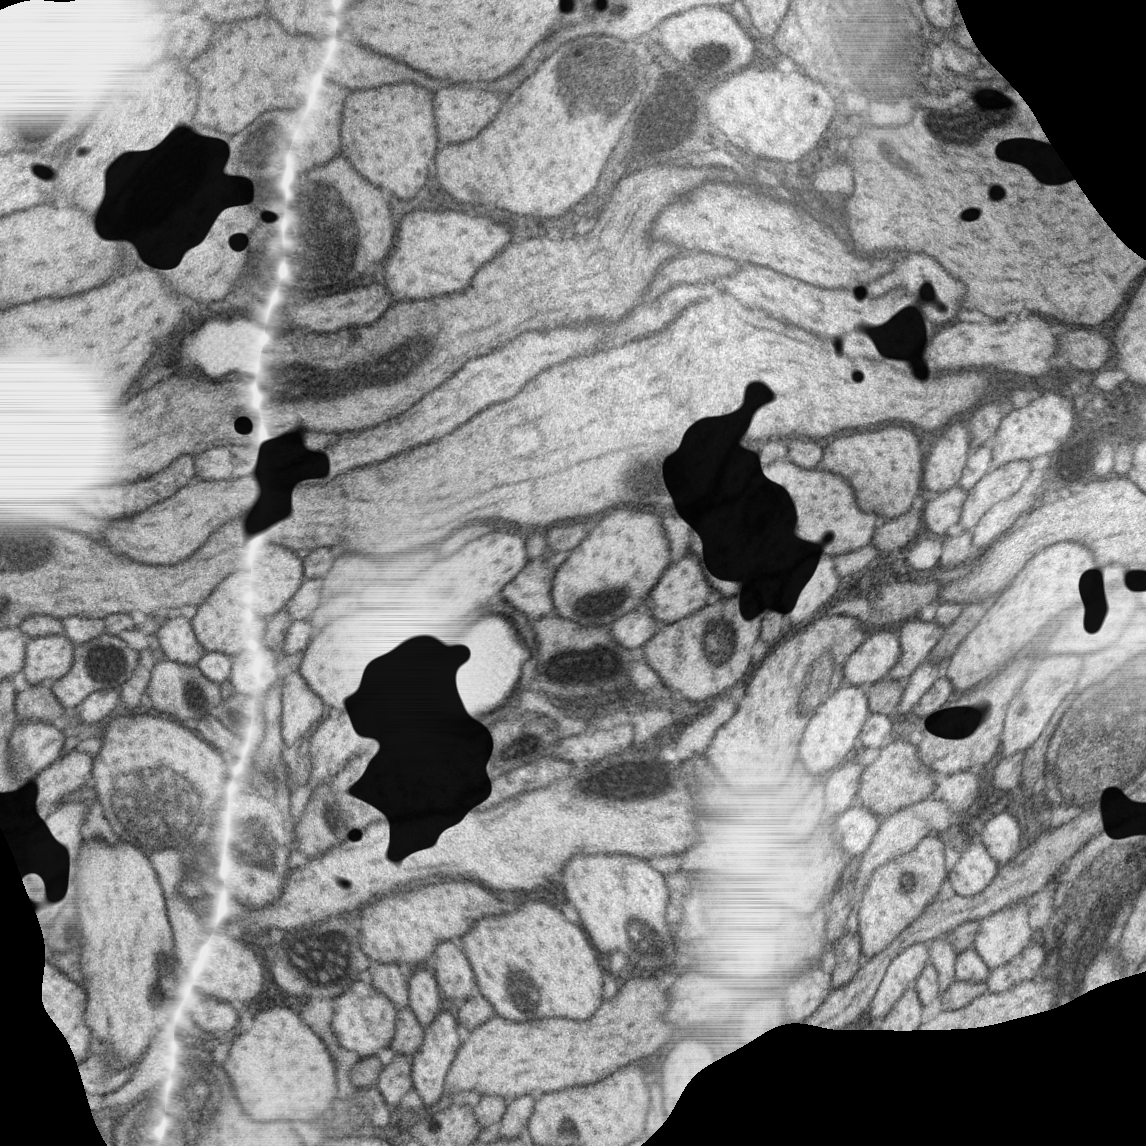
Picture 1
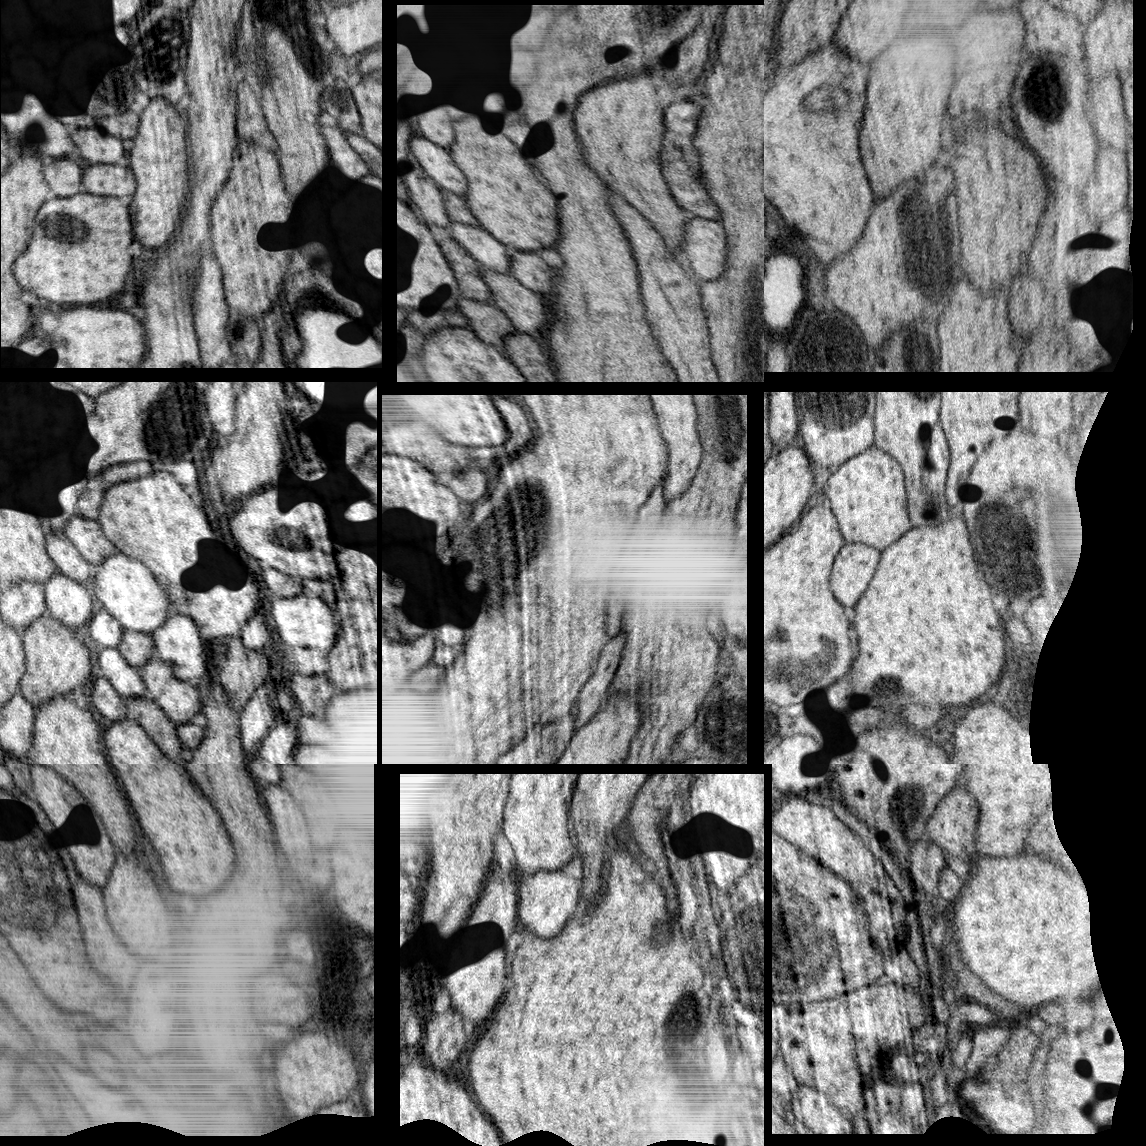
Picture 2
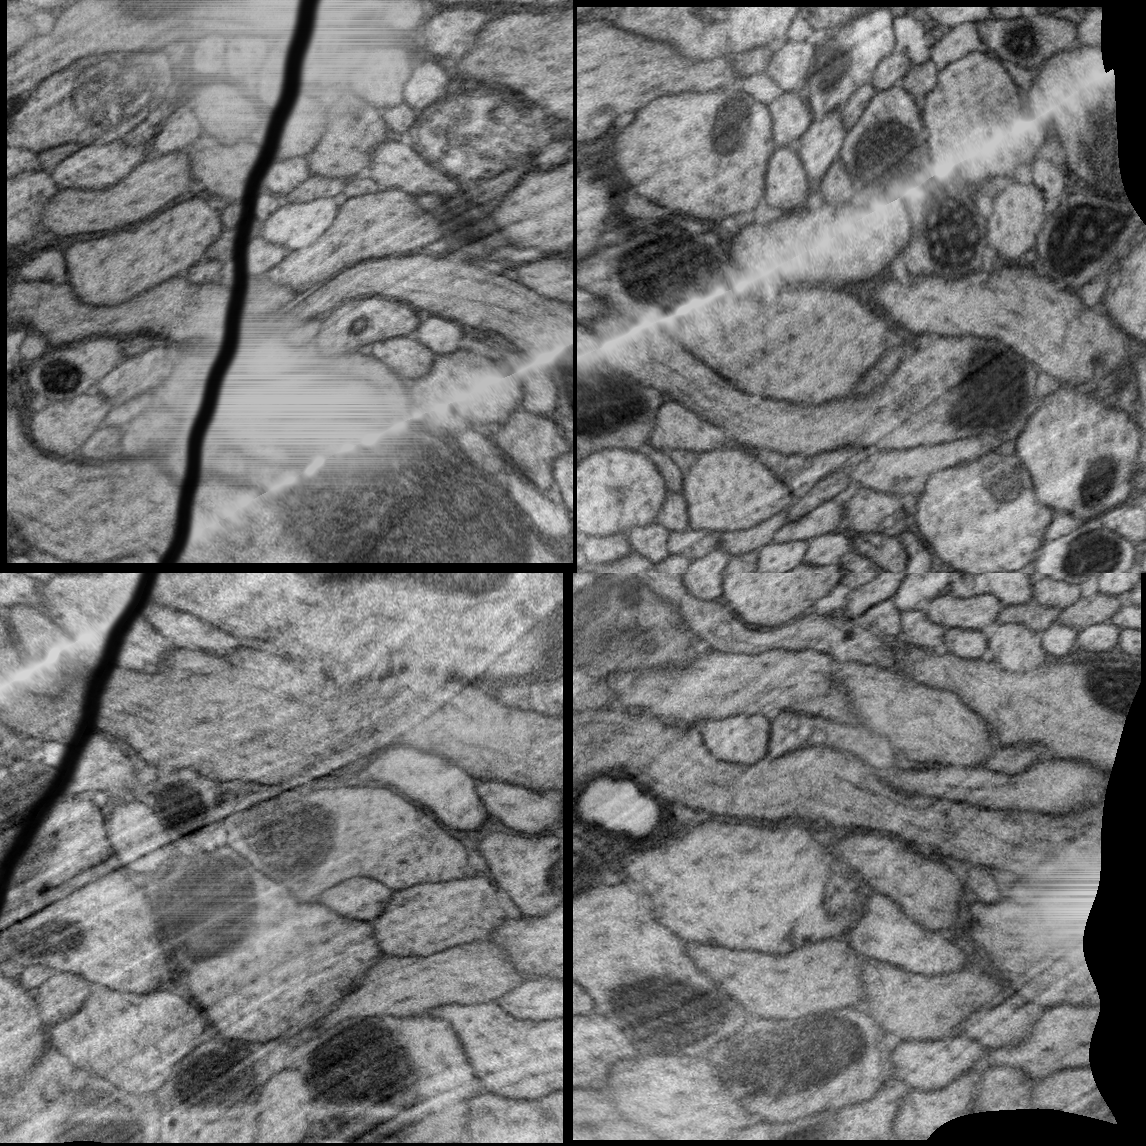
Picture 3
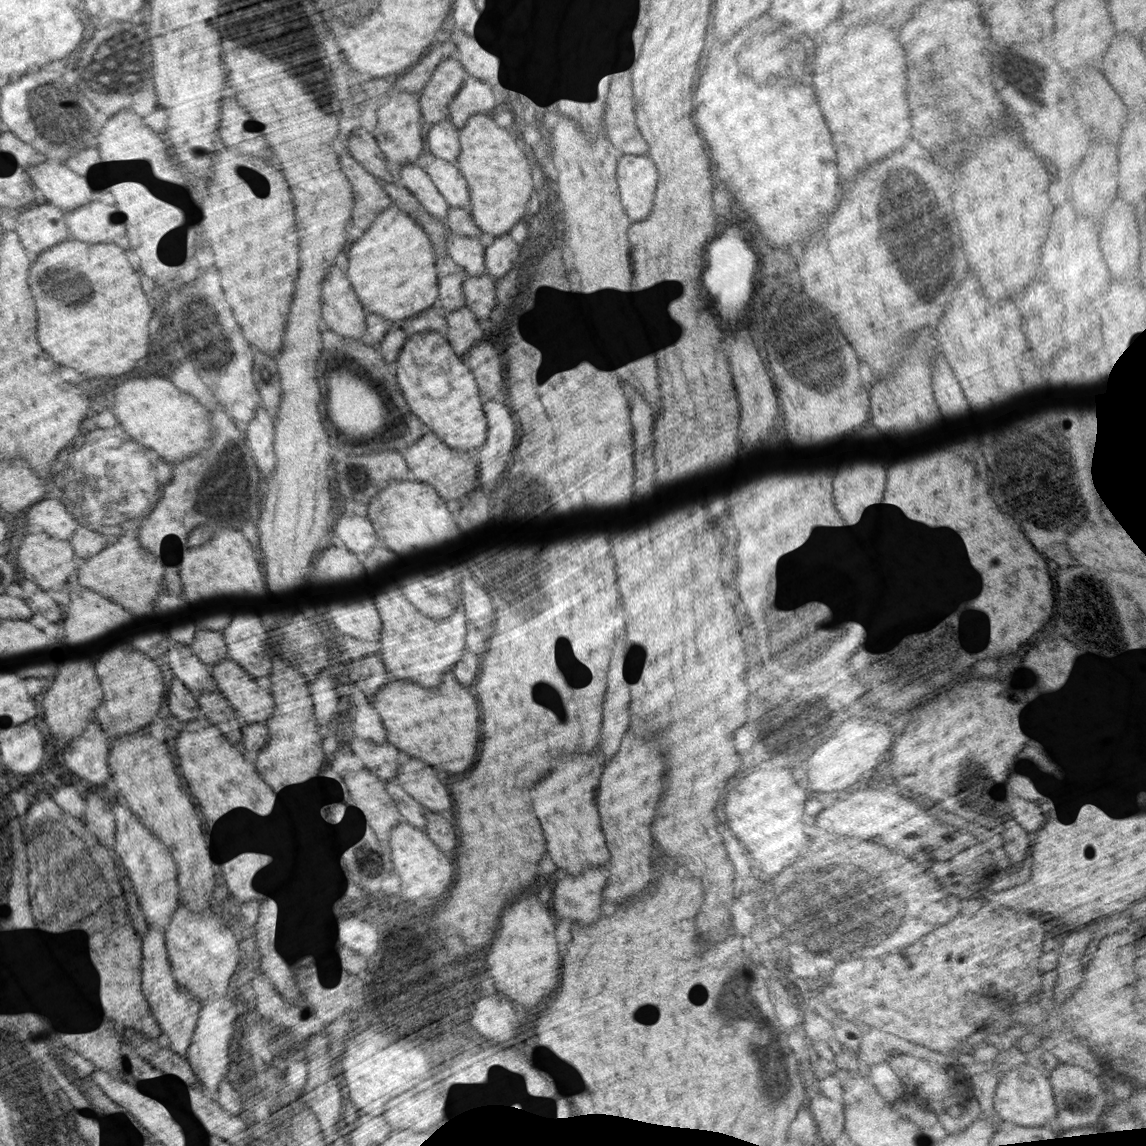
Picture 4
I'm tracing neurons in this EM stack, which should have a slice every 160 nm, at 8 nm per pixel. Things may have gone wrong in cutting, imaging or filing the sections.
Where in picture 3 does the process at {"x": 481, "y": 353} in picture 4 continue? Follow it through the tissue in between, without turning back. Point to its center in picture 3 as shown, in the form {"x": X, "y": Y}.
{"x": 598, "y": 551}

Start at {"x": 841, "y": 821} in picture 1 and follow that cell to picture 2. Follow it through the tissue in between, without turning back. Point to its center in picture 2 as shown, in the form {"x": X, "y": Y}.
{"x": 21, "y": 604}

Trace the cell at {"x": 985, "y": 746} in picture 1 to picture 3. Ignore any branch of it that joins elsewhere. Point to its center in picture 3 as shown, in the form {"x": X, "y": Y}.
{"x": 153, "y": 186}

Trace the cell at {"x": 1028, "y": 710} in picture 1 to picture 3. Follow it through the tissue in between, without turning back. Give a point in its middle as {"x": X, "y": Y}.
{"x": 103, "y": 167}

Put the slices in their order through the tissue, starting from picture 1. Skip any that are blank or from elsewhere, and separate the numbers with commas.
1, 2, 4, 3

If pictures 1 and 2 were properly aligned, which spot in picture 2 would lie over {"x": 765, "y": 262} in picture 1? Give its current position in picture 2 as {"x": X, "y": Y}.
{"x": 588, "y": 725}

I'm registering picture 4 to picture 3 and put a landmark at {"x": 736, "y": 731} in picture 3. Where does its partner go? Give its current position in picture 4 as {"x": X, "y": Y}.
{"x": 633, "y": 184}

